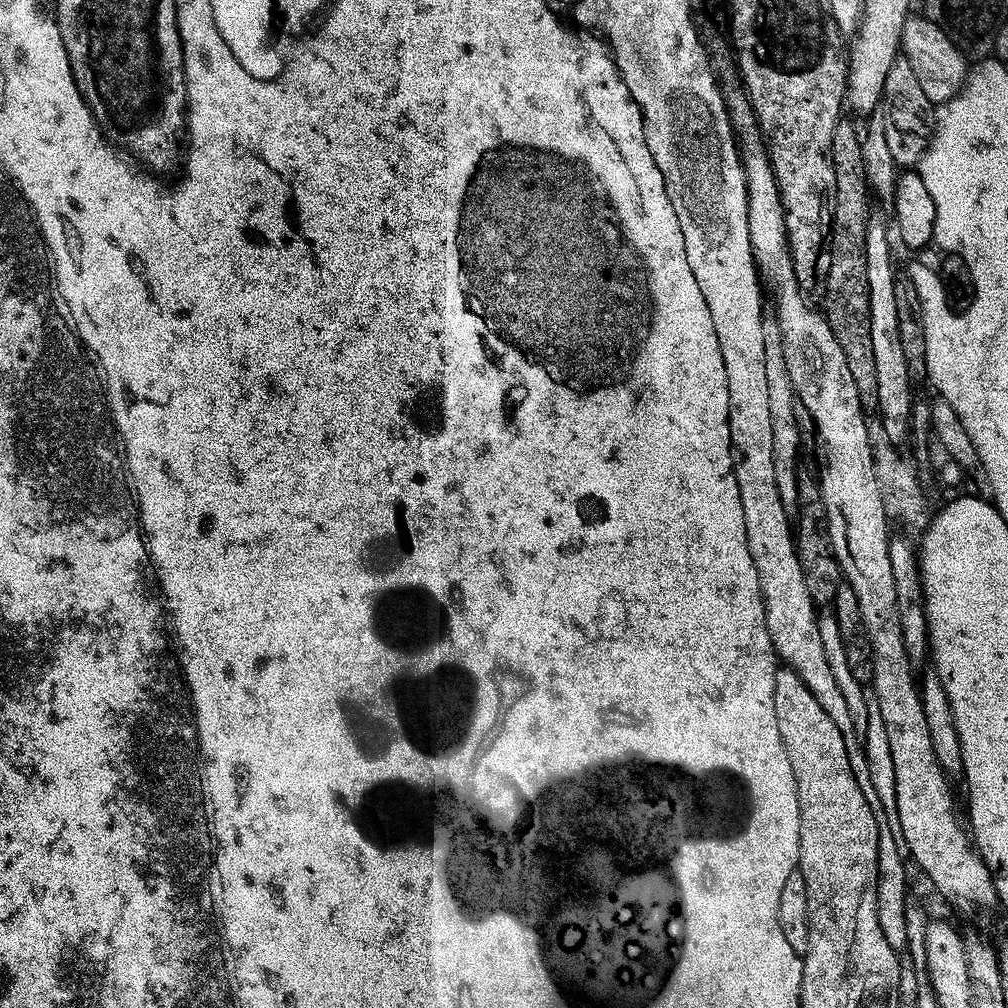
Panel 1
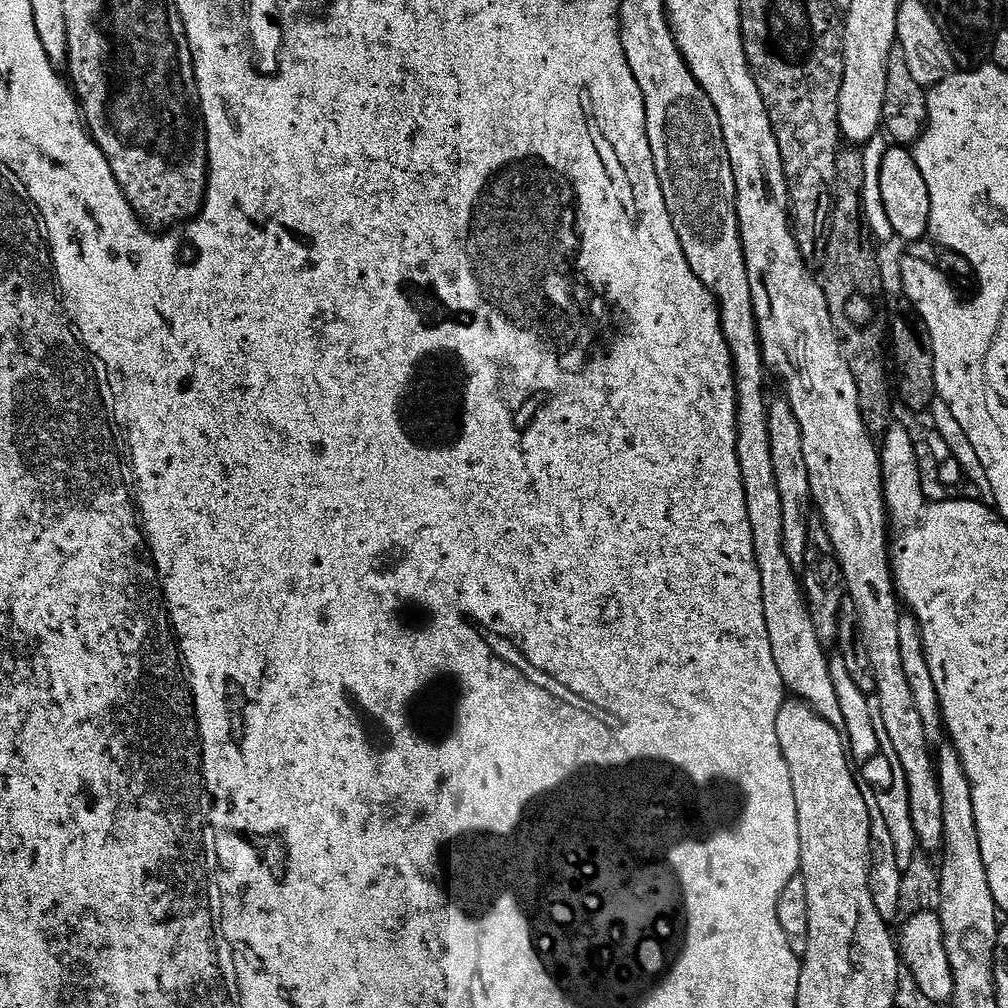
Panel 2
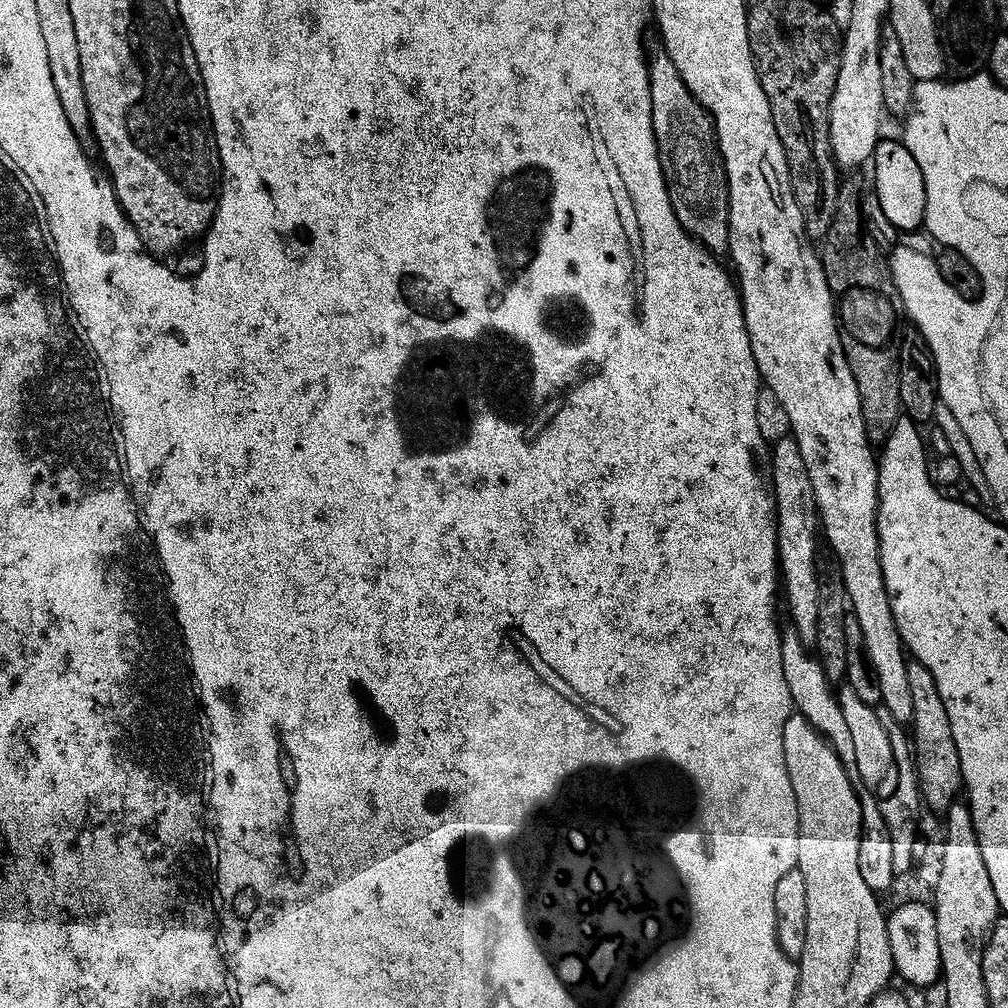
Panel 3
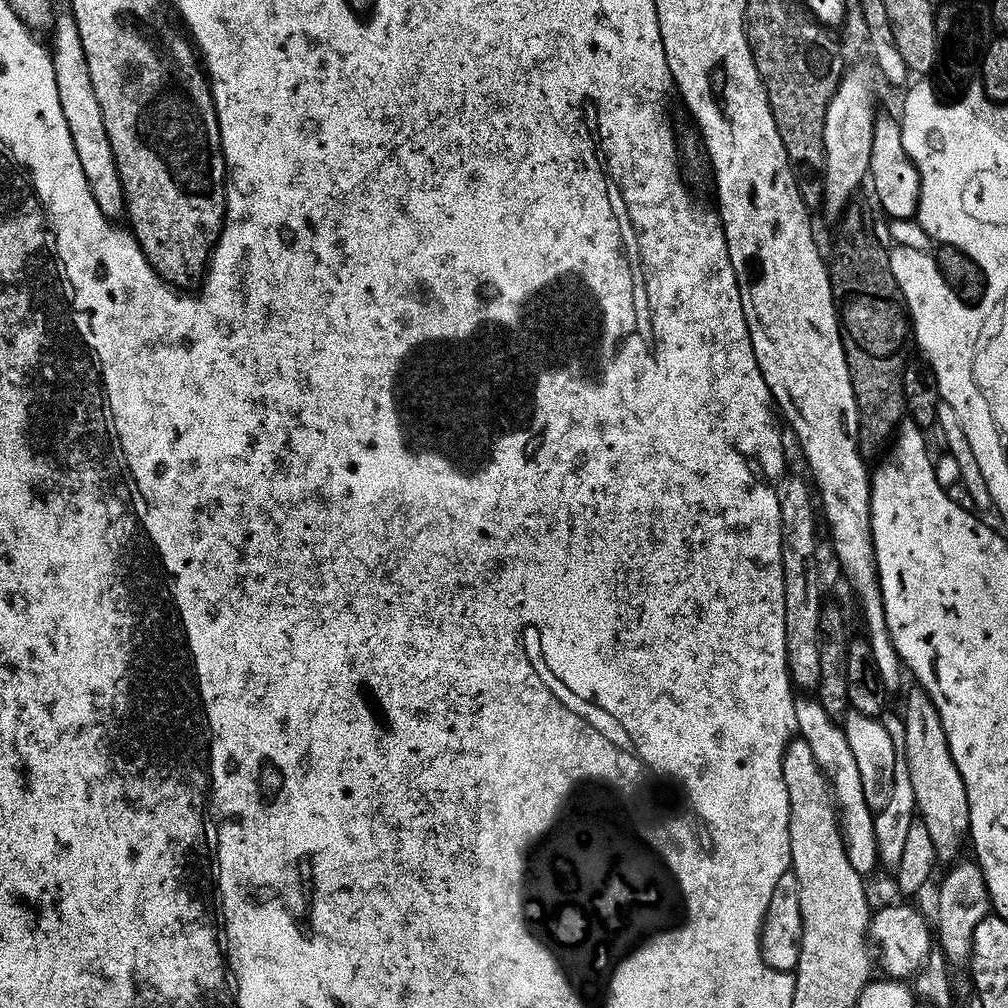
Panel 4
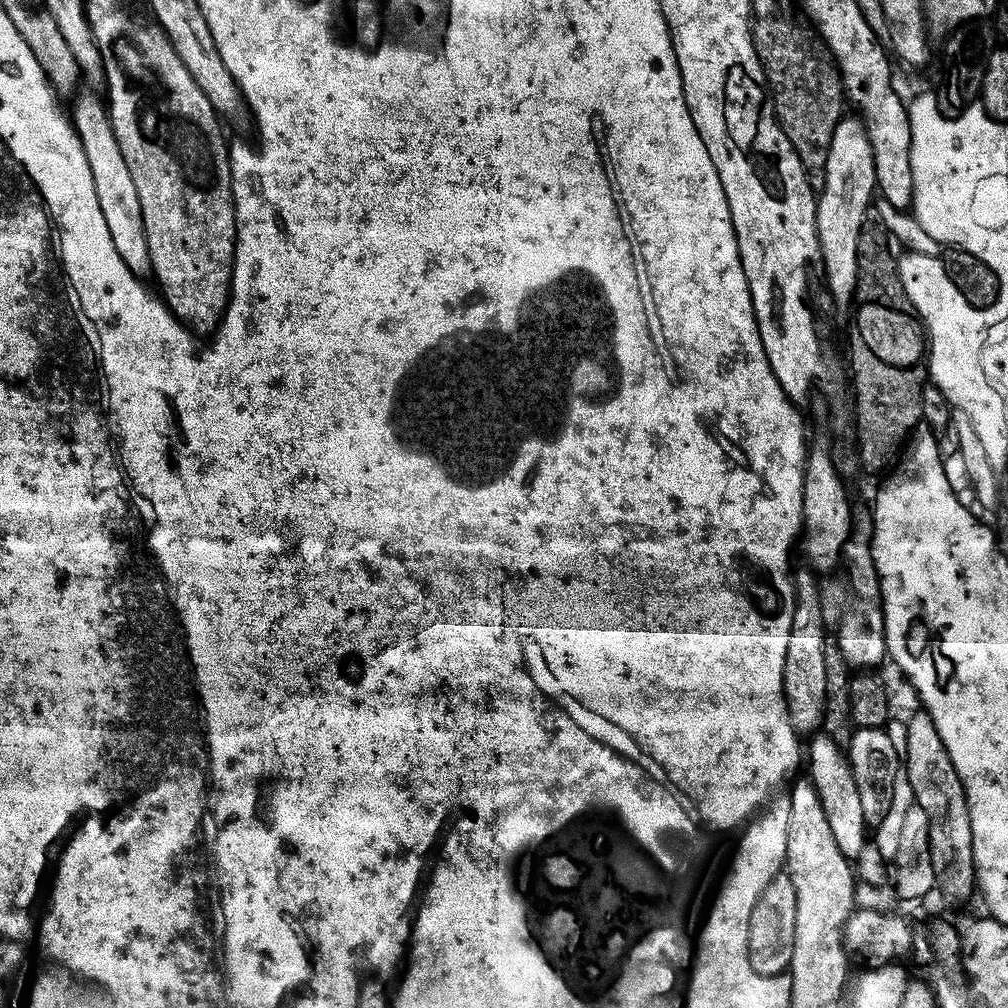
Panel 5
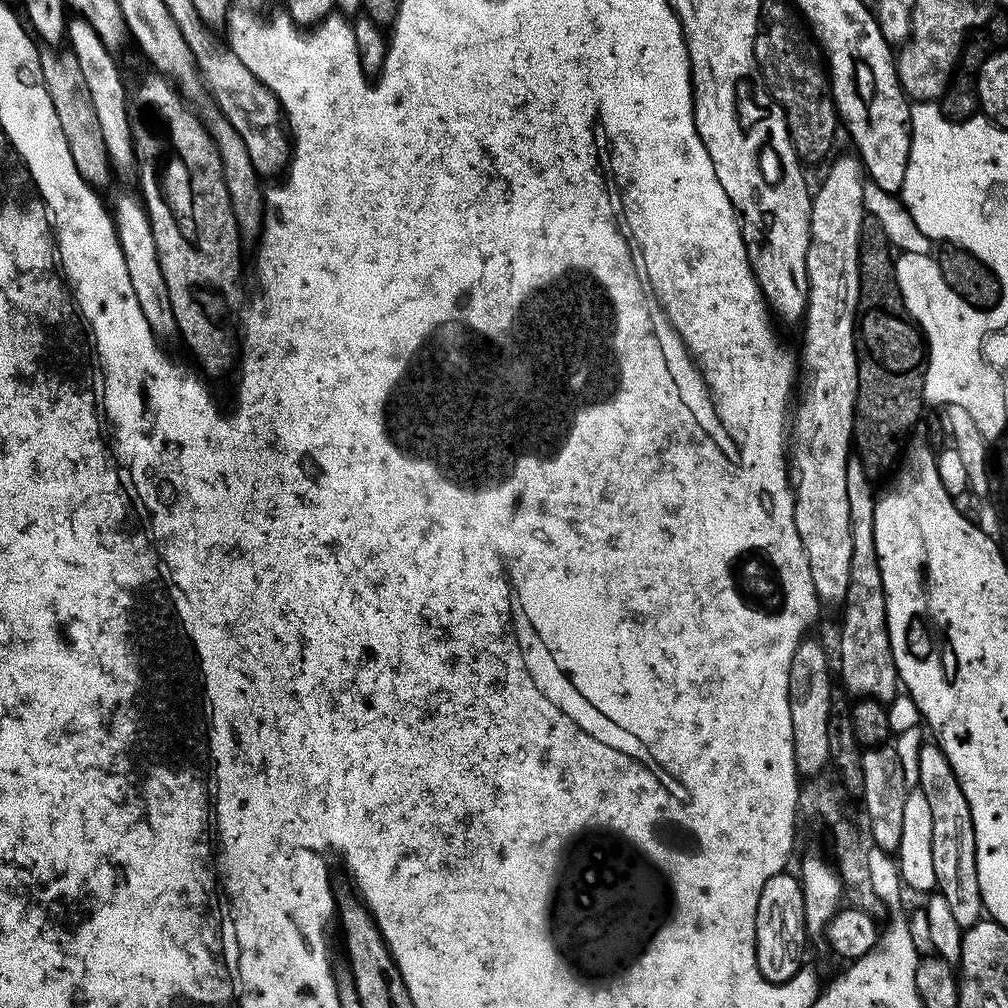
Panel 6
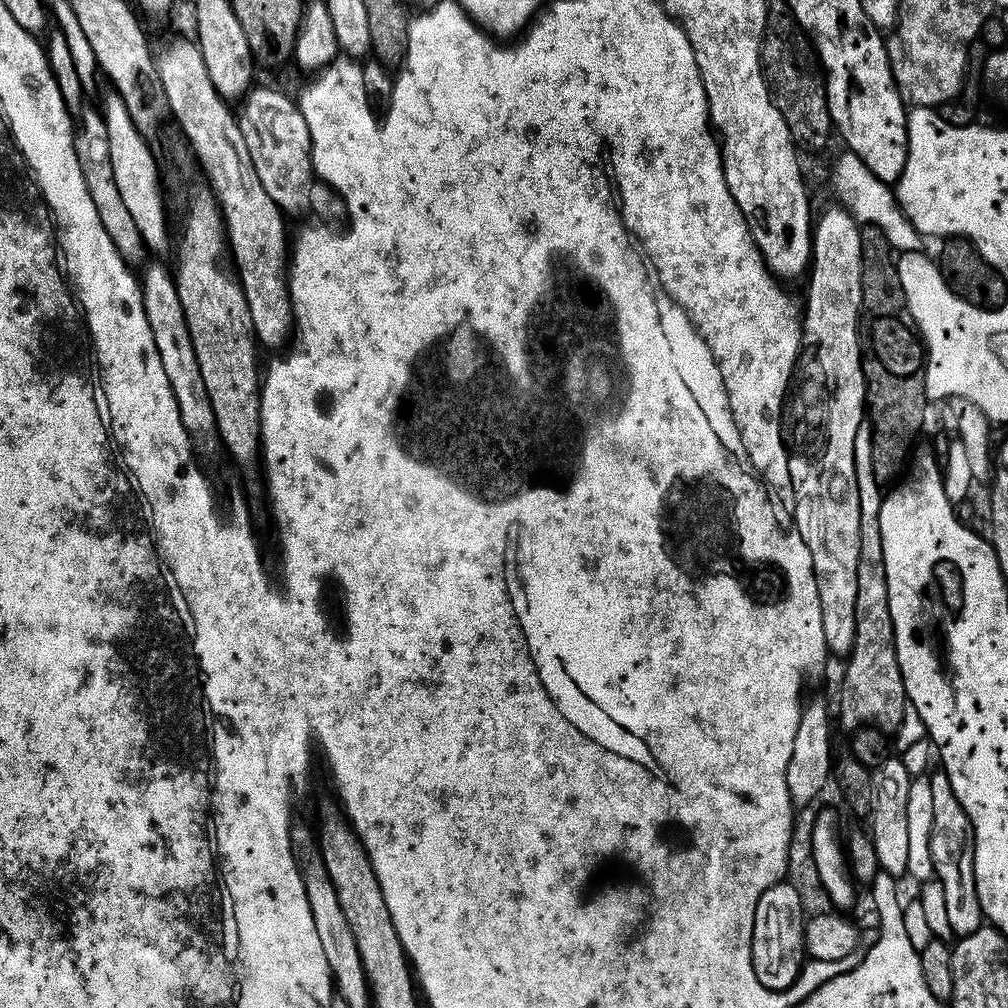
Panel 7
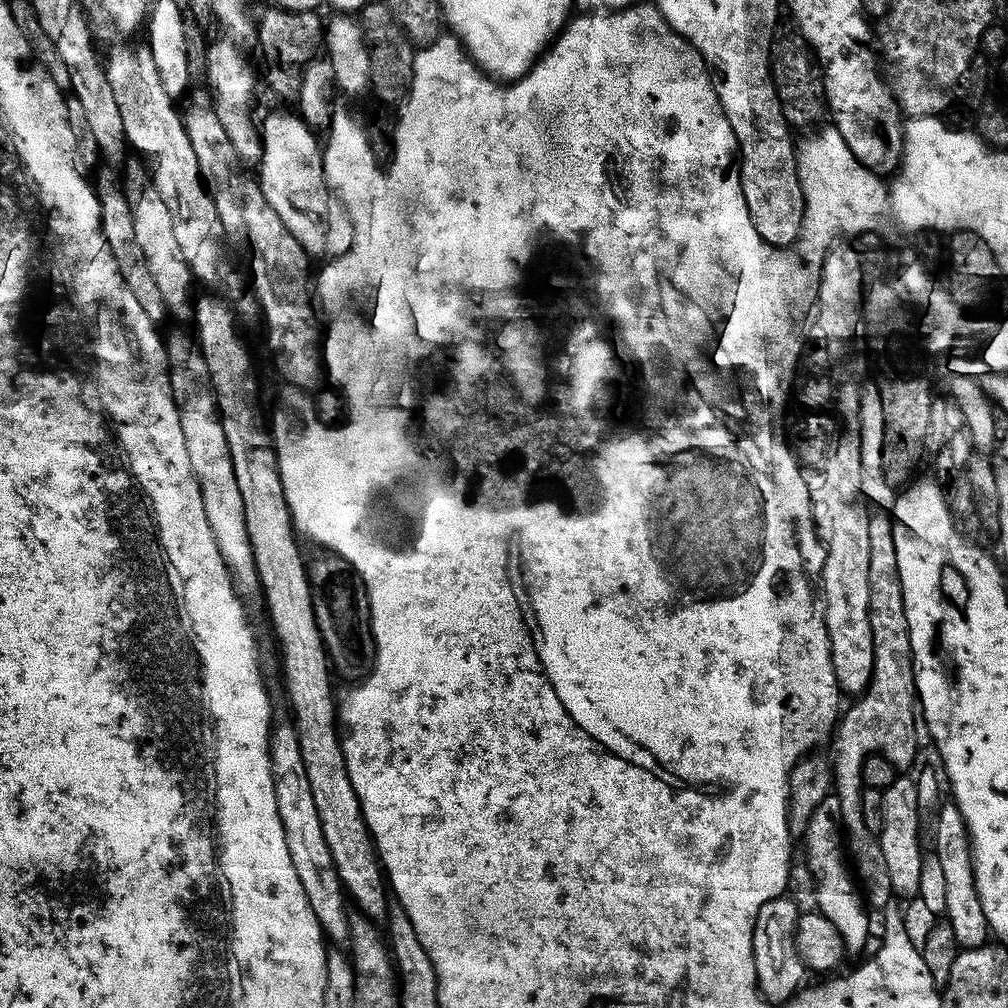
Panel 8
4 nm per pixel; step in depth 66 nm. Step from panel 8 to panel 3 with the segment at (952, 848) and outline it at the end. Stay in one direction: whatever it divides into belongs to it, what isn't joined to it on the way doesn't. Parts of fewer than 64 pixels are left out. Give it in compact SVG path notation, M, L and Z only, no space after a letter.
M909 659L906 666L906 682L910 682L910 695L914 706L910 721L910 743L914 753L916 780L923 803L927 807L929 804L940 814L951 807L962 792L958 746L954 746L950 718L946 715L942 694L938 694L938 682L934 682L934 674L930 674L930 670L922 666L922 662Z

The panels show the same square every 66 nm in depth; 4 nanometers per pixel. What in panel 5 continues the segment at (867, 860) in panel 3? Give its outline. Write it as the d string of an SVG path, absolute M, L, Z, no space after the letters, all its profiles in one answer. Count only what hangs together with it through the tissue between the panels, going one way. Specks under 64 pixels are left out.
M816 734L811 737L812 740L806 744L806 764L808 760L808 772L807 775L812 781L812 785L816 788L818 798L822 802L822 810L826 810L826 822L830 822L830 830L834 833L834 842L838 842L838 850L842 850L842 854L850 862L856 862L859 855L862 854L862 850L865 844L869 843L870 836L866 831L866 825L862 818L862 801L858 799L858 786L854 782L854 774L852 773L852 767L848 764L848 758L845 751L839 748L830 737L823 734Z

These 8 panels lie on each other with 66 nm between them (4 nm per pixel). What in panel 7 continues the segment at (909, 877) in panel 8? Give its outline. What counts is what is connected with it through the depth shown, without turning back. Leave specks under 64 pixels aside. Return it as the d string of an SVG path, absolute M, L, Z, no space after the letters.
M896 754L881 759L875 768L871 769L873 782L873 806L870 815L870 835L874 854L880 863L880 871L900 878L907 873L907 858L909 855L909 816L906 808L909 805L910 786L913 775L908 773L901 757Z

